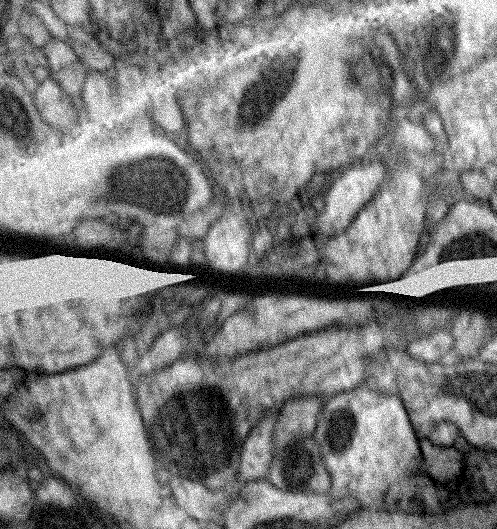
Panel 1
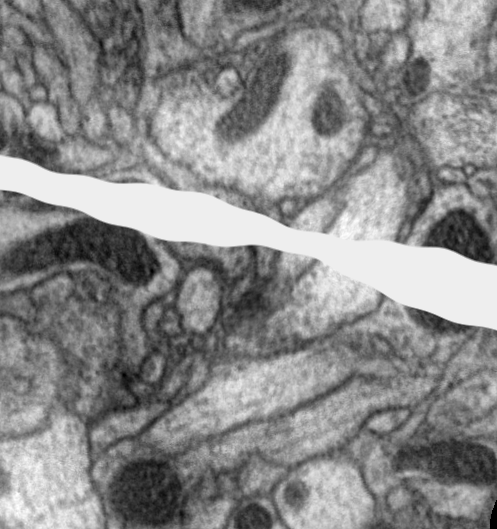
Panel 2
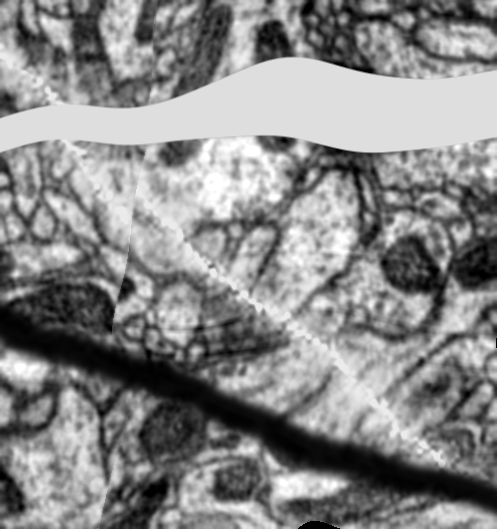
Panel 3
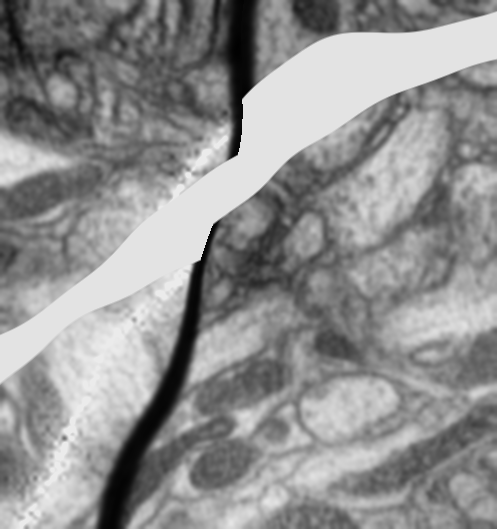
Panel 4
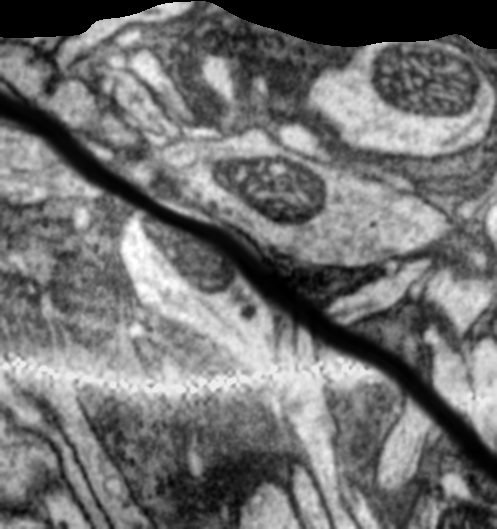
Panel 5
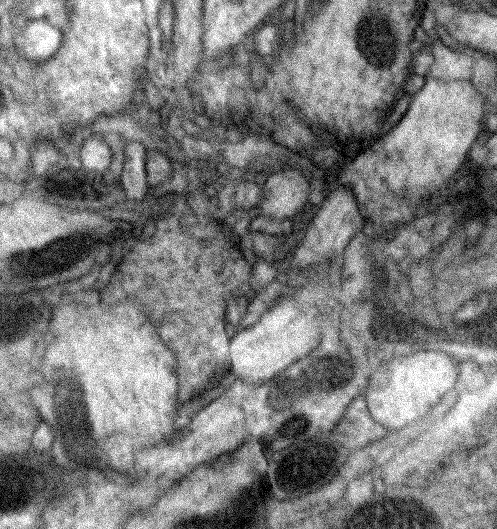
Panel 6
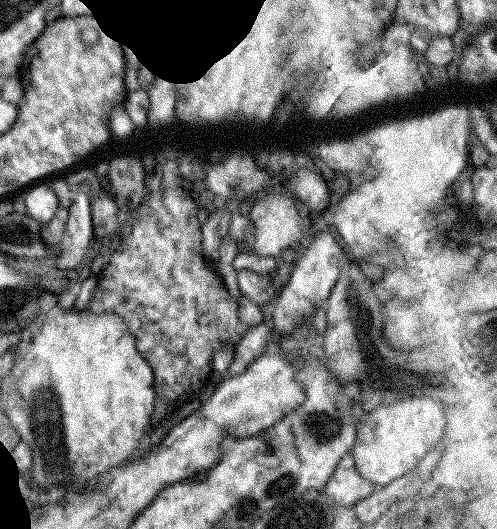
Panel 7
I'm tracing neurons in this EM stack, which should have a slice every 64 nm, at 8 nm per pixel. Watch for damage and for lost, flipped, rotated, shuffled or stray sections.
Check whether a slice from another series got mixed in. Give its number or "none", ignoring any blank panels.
5

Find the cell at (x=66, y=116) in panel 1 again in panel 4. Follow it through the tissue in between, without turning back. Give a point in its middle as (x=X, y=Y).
(x=62, y=91)

